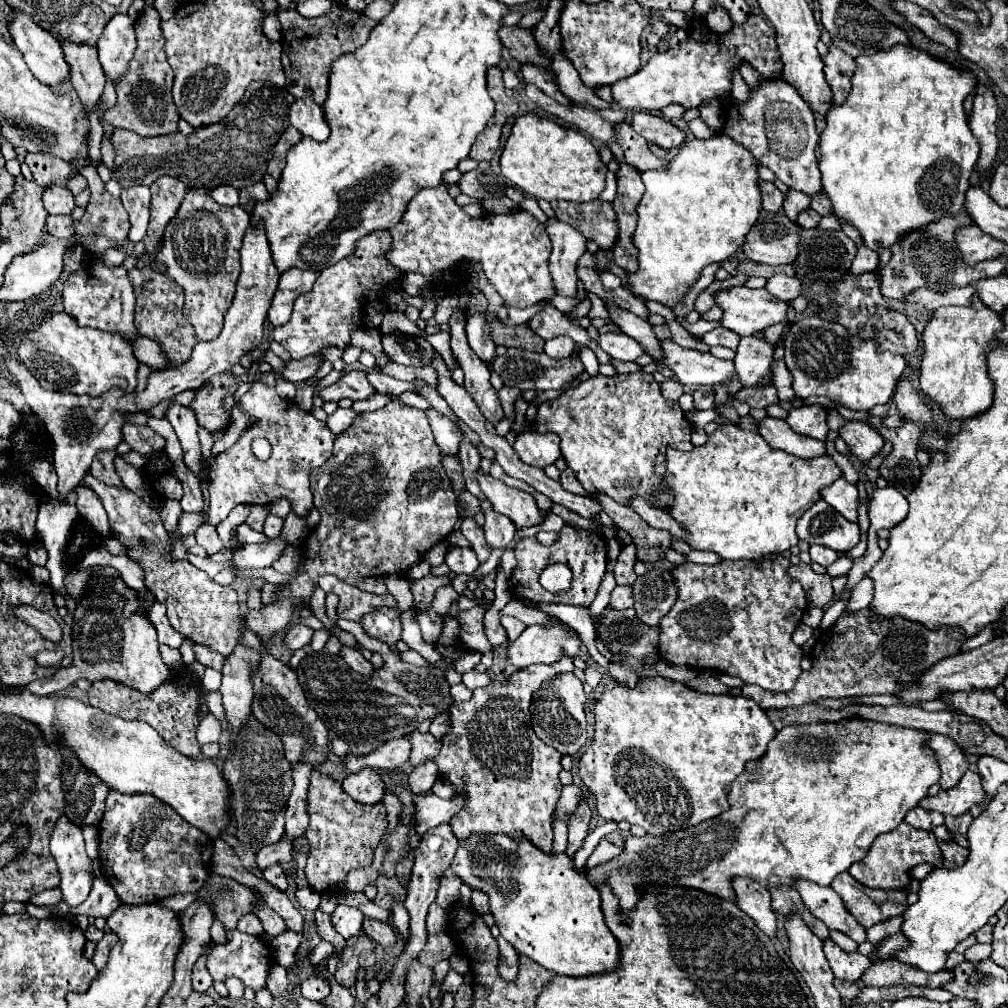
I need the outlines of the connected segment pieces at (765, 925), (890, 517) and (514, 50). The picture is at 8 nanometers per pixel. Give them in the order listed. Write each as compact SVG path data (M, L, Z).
M740 877L734 881L734 889L736 889L736 905L748 913L756 925L768 935L768 937L776 937L778 933L778 925L776 925L776 913L772 909L772 899L768 889L764 889L762 885L756 885L756 881Z
M884 487L884 489L874 489L870 495L870 527L876 529L892 529L898 525L908 513L908 501L906 497L894 489L894 487Z
M500 27L498 29L498 37L502 41L502 45L510 51L510 55L520 61L520 63L534 63L534 65L542 65L546 69L550 69L548 65L548 57L544 57L536 45L534 39L530 35L530 29L520 29L520 27Z

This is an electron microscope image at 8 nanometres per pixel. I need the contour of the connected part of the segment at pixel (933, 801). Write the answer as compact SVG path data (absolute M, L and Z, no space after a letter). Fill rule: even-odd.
M966 771L956 787L948 791L942 789L938 795L922 799L918 807L956 817L966 813L972 805L978 805L984 799L984 795L986 793L982 789L982 777L978 777L976 771Z

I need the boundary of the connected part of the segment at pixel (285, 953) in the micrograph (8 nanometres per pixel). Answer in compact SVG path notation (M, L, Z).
M286 929L276 937L276 945L272 945L272 957L286 969L294 969L294 953L302 941L300 933Z

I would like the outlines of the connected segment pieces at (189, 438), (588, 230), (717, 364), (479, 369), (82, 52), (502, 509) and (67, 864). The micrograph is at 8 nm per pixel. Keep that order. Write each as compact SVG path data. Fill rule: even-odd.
M172 403L166 409L166 419L174 427L180 445L184 449L184 461L186 465L198 475L202 471L202 453L200 453L200 441L198 441L198 421L192 407L184 407L180 403Z
M594 199L588 203L554 201L552 209L560 221L576 227L586 239L594 239L600 249L612 249L618 241L618 221L612 203Z
M664 341L664 353L668 351L668 369L674 371L680 383L684 385L724 385L730 395L736 395L742 387L734 361L718 359L710 353L698 353L684 349L674 341Z
M454 311L452 317L448 319L450 341L452 341L450 343L452 345L452 355L456 357L458 365L464 371L464 389L472 395L472 399L480 407L482 415L492 425L496 425L504 417L502 405L498 401L496 389L490 385L490 371L488 371L488 367L482 363L480 357L476 357L476 353L470 349L470 345L466 341L464 317L466 315L462 311Z
M56 37L56 41L62 47L64 59L72 73L70 79L76 85L80 99L84 101L84 105L90 105L90 109L94 109L104 91L104 83L106 83L104 71L96 57L96 47L94 45L76 45L62 37Z
M480 471L476 475L478 475L478 483L480 483L482 491L492 501L494 511L512 519L512 523L518 529L534 527L534 525L540 525L544 521L542 511L538 509L532 495L518 491L518 489L512 489L512 487L504 485L502 481L494 479L492 475L482 475Z
M64 815L58 817L56 827L54 827L52 835L50 835L50 853L52 853L52 857L54 857L56 865L58 865L58 871L60 871L62 901L66 901L66 905L70 905L70 907L78 907L82 901L86 901L86 897L88 897L88 893L92 889L96 865L86 855L82 831L76 825L72 825Z

